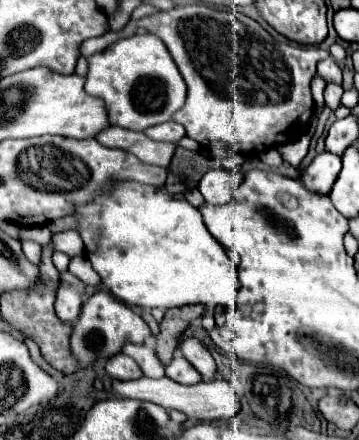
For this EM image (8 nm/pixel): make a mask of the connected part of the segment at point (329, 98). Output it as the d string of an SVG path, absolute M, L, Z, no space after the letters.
M326 85L326 91L324 91L324 103L326 103L326 107L328 109L332 109L332 111L336 111L342 103L340 103L340 99L342 99L342 87L340 85Z

